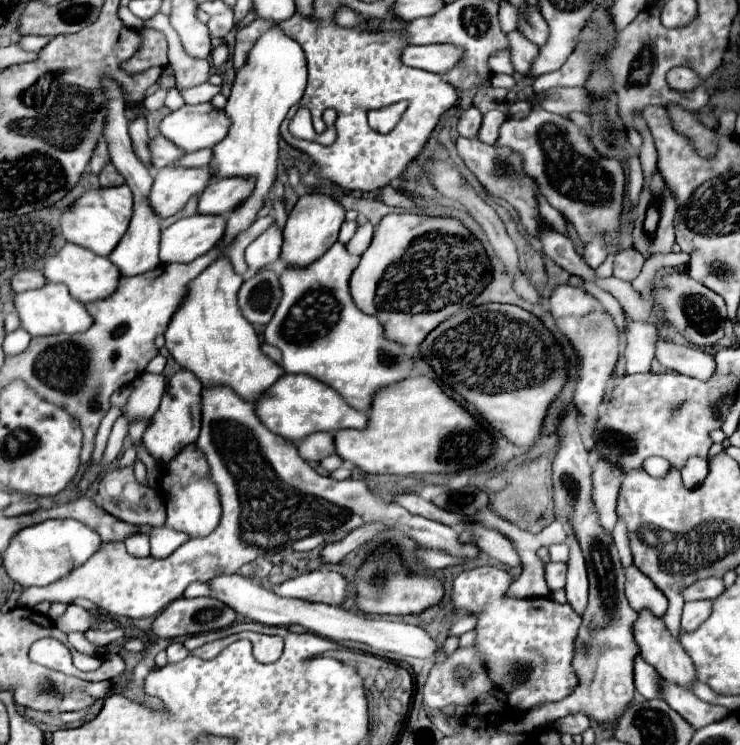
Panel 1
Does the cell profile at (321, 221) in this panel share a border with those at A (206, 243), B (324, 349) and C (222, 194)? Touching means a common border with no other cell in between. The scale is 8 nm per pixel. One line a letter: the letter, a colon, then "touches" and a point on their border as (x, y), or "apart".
A: apart
B: touches (313, 261)
C: apart

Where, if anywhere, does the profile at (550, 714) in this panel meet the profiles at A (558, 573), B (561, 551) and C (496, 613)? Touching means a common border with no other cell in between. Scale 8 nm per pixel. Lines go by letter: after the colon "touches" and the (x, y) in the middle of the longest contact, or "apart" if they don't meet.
A: touches (566, 575)
B: touches (568, 552)
C: touches (571, 663)

